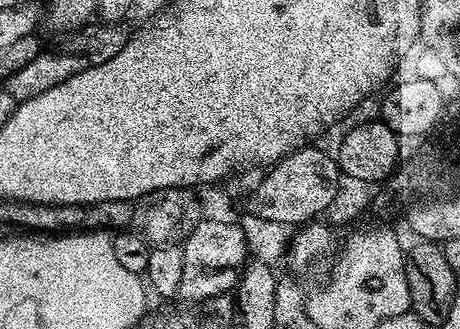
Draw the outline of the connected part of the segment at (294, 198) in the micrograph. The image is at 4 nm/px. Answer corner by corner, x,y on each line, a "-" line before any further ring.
304,147
281,159
276,167
260,181
255,191
254,212
258,217
271,220
286,227
302,227
326,214
337,195
339,185
339,162
323,149

